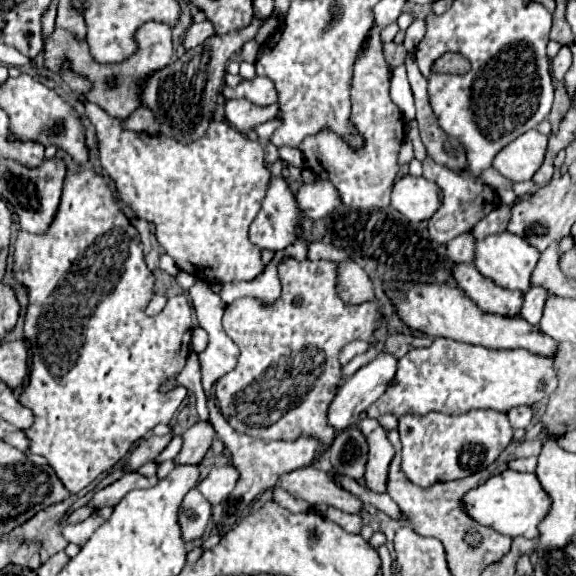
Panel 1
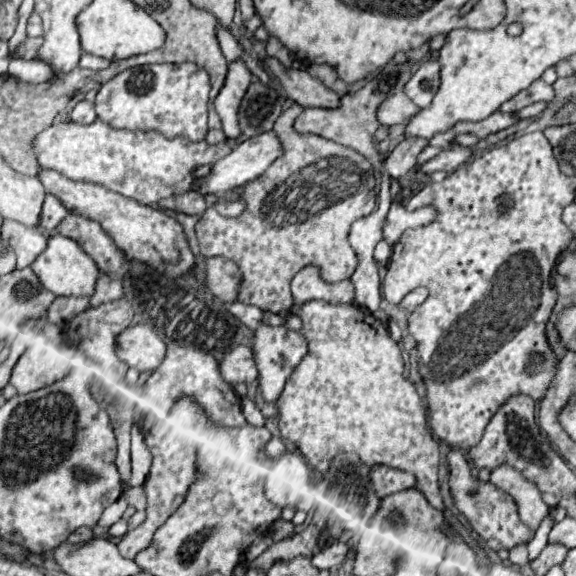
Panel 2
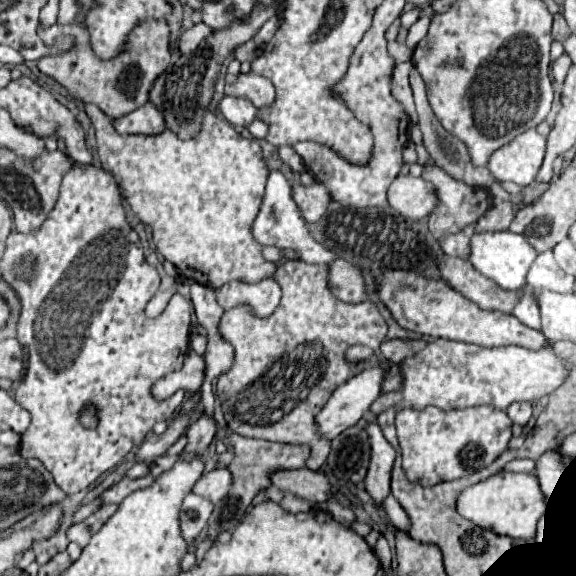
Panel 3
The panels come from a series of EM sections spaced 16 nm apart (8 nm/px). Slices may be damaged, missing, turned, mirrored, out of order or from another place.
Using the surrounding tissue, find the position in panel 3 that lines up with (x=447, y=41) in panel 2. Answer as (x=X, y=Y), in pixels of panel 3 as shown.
(x=180, y=562)

